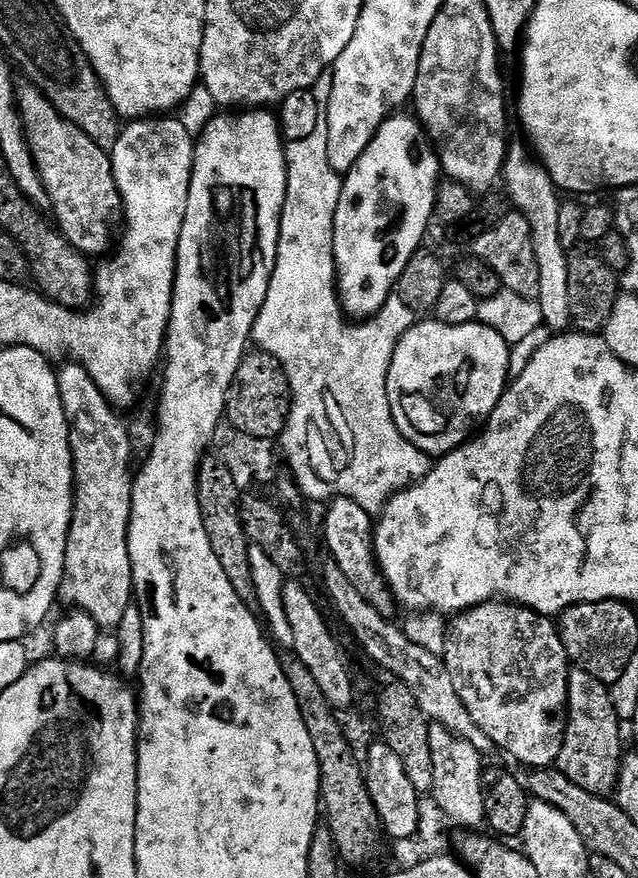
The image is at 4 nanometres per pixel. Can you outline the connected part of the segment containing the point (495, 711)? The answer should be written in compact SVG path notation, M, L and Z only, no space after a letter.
M489 602L480 604L476 608L470 608L467 612L461 612L455 617L453 624L447 625L447 642L443 654L443 662L453 676L456 683L457 694L469 711L470 718L485 732L494 742L495 747L501 752L509 752L520 764L528 768L552 768L555 765L558 754L564 745L564 725L566 723L566 709L568 706L568 674L570 661L568 651L564 649L564 643L560 641L560 633L557 625L549 617L533 612L519 604L511 602Z

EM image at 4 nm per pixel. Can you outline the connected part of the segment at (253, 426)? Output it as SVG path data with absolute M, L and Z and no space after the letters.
M249 351L228 391L226 420L244 435L275 441L283 434L291 411L291 387L283 366L268 352Z

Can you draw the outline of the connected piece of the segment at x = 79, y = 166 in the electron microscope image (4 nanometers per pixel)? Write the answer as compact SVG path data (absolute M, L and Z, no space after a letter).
M24 82L16 88L16 109L24 123L24 136L44 183L50 209L56 215L60 235L85 257L102 255L111 244L113 247L124 224L124 203L114 182L111 155L60 116L32 84Z

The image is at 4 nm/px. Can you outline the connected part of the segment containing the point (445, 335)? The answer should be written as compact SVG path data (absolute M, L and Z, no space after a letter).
M435 318L428 319L425 324L414 325L409 332L407 329L396 341L388 371L388 397L392 417L400 433L425 457L439 458L465 443L473 435L472 427L487 420L494 406L498 406L504 389L510 383L508 363L512 353L502 334L490 325L473 322L450 326Z

